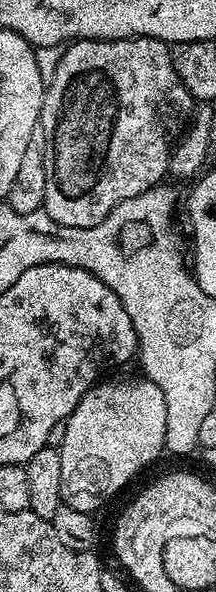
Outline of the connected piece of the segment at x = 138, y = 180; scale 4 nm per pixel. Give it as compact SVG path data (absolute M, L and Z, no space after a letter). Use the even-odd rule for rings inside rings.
M137 37L130 41L73 41L60 53L63 54L59 57L59 66L56 67L52 77L50 74L49 84L43 95L41 127L47 132L47 166L42 212L48 213L58 225L88 229L99 225L101 219L105 219L109 211L113 211L113 207L117 207L125 199L133 199L133 195L149 191L168 176L173 143L179 141L181 134L187 129L197 102L178 78L171 58L171 45L166 41L158 41L152 37Z

